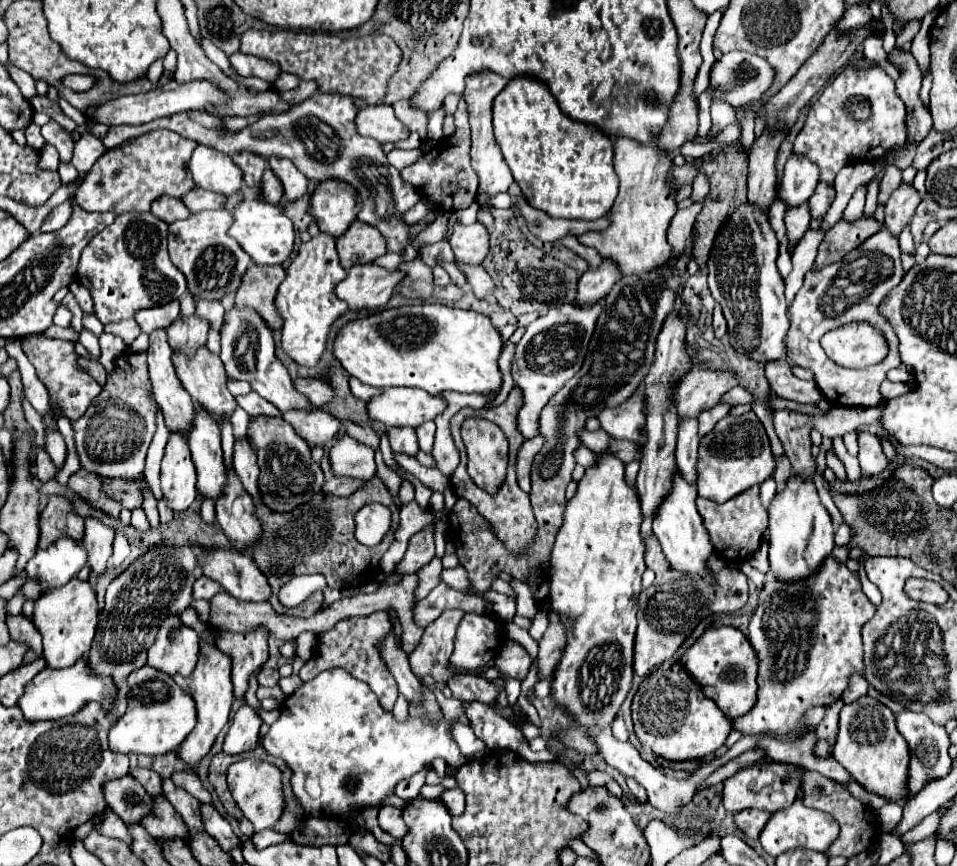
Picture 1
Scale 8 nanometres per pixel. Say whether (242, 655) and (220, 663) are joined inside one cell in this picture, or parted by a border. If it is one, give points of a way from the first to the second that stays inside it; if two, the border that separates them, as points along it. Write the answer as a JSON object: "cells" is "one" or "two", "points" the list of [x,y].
{"cells":"two","points":[[215,644],[219,646],[221,651],[229,654],[232,659],[231,679],[234,685],[235,699]]}

